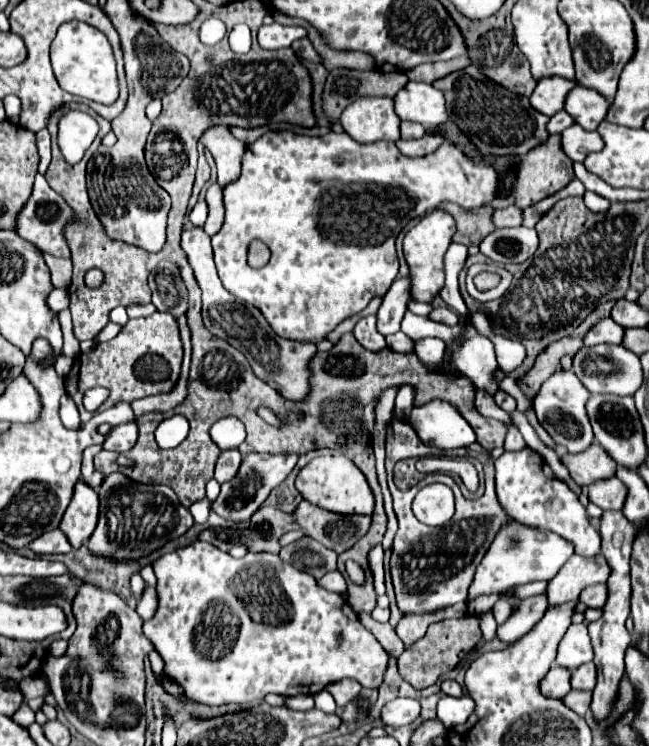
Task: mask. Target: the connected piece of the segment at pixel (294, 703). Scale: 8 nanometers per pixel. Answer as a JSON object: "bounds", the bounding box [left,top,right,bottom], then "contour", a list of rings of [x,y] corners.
{"bounds":[287,695,315,711],"contour":[[[297,695],[297,697],[289,697],[289,699],[287,699],[287,707],[309,711],[309,709],[315,707],[315,701],[313,701],[311,695]]]}

